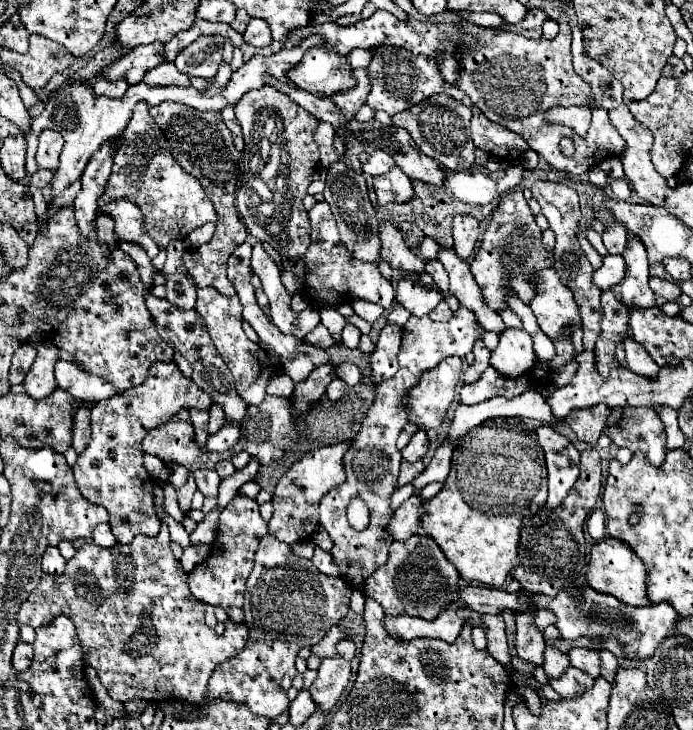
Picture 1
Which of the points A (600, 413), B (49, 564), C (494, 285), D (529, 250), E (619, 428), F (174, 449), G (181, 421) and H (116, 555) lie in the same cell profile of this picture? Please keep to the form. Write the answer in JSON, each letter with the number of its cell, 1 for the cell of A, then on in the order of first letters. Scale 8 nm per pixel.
{"A":1,"B":2,"C":3,"D":3,"E":4,"F":5,"G":5,"H":6}

